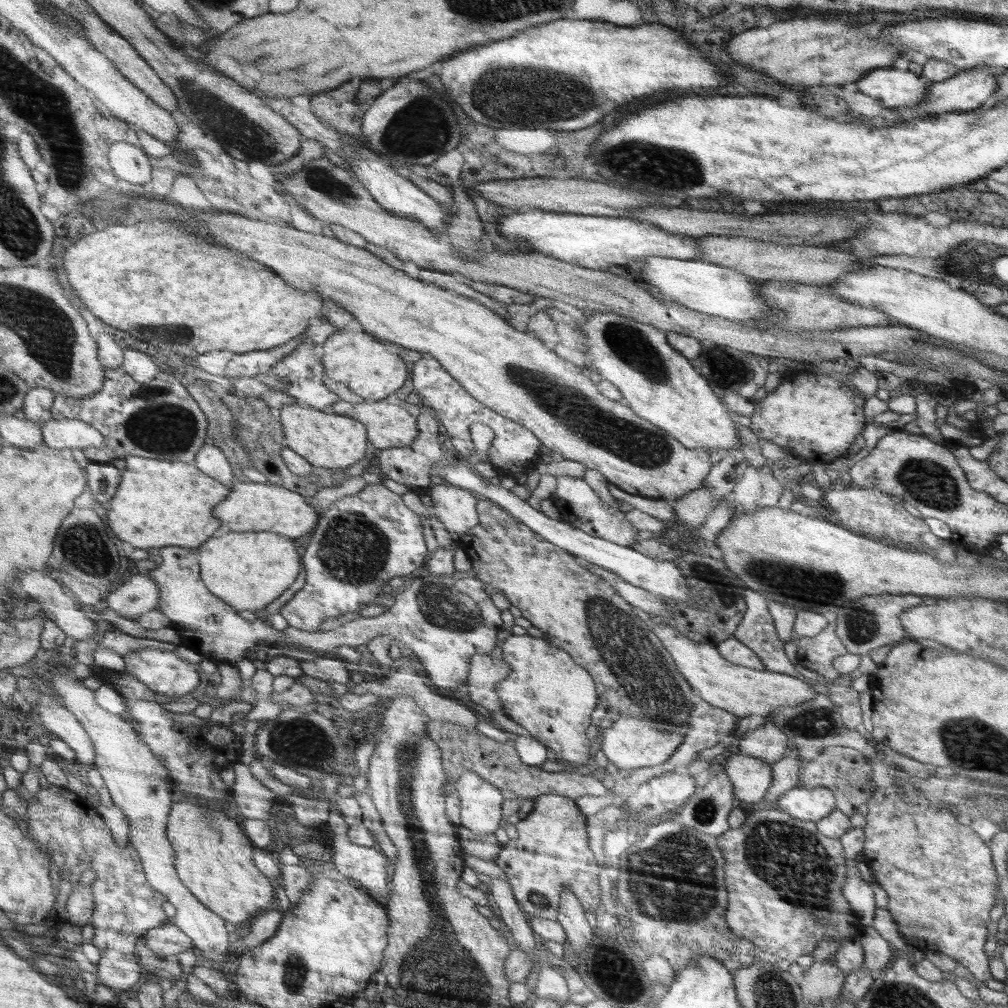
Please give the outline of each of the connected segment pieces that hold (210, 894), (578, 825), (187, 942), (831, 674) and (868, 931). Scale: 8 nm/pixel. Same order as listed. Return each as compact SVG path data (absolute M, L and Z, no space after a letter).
M178 796L169 819L177 874L202 903L235 926L270 908L275 888L254 866L248 836L242 834L237 821L222 813L220 806L198 805L196 798Z
M543 795L535 800L530 815L515 824L518 838L507 842L495 863L506 874L516 902L528 917L557 920L562 889L576 893L585 913L599 906L600 866L588 846L586 819L570 798Z
M171 921L149 930L142 940L156 957L161 958L171 954L179 955L188 949L194 949L192 939Z
M831 620L829 625L816 636L800 636L797 644L797 659L799 664L804 666L804 668L808 668L808 670L814 670L820 676L824 676L830 683L842 681L839 672L832 666L832 661L836 657L847 653L846 647L837 637L836 629L836 622Z
M872 925L867 927L861 926L858 939L862 943L863 951L865 952L864 967L876 975L882 972L888 966L888 962L890 962L890 957L892 957L894 951L891 944L887 940L884 940L874 930Z

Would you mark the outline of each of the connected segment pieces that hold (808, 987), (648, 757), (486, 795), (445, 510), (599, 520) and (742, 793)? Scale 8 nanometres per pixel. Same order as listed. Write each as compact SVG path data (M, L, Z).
M832 960L812 962L802 975L802 996L810 1004L820 1004L825 998L834 998L841 993L844 974Z
M619 718L603 732L599 749L602 750L606 759L618 769L632 772L644 767L662 765L669 761L678 748L684 744L689 730L689 724L685 724L670 733L670 731L662 731L660 726L652 725L642 718L622 718L622 720Z
M466 771L457 780L455 789L460 797L461 825L480 836L494 834L502 820L505 794L500 787L486 782L474 771Z
M447 482L432 486L429 495L433 502L430 513L442 522L453 542L465 538L479 524L476 498L467 488Z
M557 476L557 488L552 495L553 503L558 507L561 520L576 527L588 535L595 535L603 540L630 547L634 544L634 536L638 529L628 521L626 513L619 506L610 506L585 481L573 476Z
M738 752L727 758L726 775L733 780L737 802L760 803L773 784L773 764Z

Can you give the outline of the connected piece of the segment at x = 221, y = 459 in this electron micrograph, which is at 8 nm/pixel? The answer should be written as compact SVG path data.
M206 440L200 452L194 459L194 463L206 474L218 479L218 482L232 484L233 468L227 461L226 455L212 440Z

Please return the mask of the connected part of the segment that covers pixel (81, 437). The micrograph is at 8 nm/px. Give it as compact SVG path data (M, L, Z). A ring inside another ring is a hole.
M49 420L41 426L43 442L52 450L64 450L65 448L103 448L105 438L103 434L81 420Z

